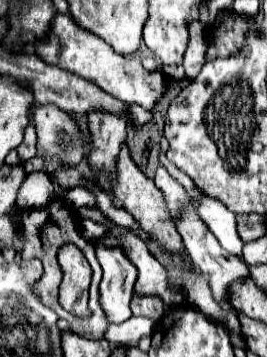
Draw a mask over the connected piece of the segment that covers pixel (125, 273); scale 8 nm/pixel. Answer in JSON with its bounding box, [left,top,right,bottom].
[93,239,137,323]

